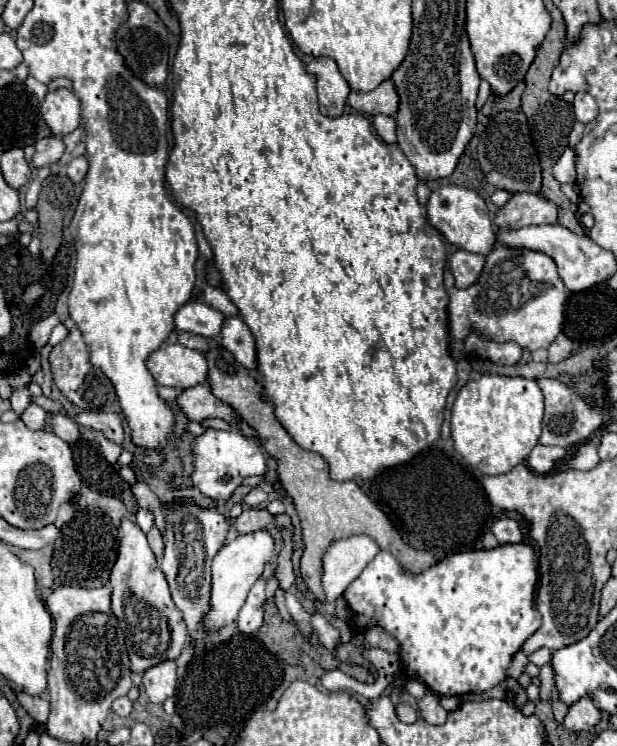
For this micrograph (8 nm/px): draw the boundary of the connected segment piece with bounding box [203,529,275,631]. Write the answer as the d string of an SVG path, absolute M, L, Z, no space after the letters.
M267 529L253 531L249 535L239 535L227 543L213 559L213 587L211 587L211 611L205 615L203 625L211 631L225 629L237 621L239 609L243 607L249 589L261 577L265 565L271 561L275 551L275 539Z

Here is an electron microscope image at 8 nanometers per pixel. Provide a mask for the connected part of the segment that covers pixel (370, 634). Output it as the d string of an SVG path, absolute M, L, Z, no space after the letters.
M377 625L365 629L365 641L367 641L371 647L381 647L381 649L385 649L385 651L389 651L389 653L399 651L397 639L395 639L393 635L385 633L383 627L377 627Z

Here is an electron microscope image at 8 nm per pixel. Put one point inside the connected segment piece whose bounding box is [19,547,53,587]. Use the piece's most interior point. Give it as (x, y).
(40, 560)

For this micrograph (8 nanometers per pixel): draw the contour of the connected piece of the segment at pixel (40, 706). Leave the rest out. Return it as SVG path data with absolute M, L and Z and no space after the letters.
M19 693L17 699L37 725L47 723L47 717L49 717L49 699L47 697L29 697L27 693Z

